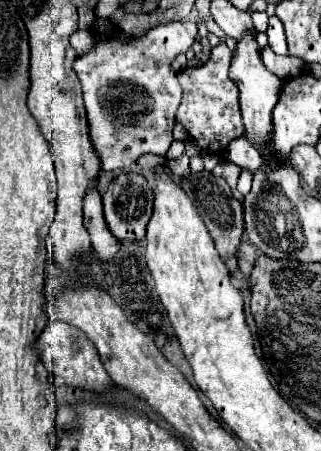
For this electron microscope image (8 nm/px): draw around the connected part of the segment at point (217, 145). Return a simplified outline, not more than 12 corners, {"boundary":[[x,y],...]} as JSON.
{"boundary":[[232,54],[178,72],[176,120],[222,156],[244,134]]}

